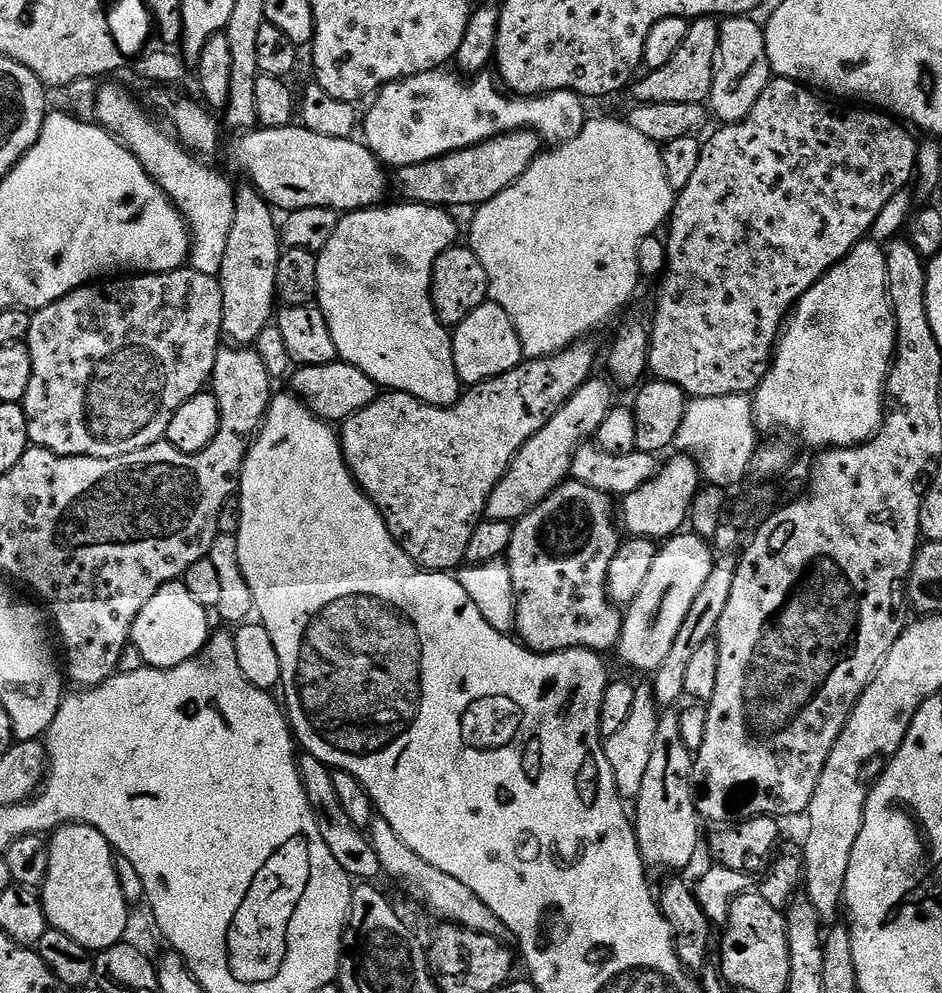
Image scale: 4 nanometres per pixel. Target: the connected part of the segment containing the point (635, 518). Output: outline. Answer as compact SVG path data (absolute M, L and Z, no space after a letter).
M676 454L668 465L657 471L656 477L636 492L623 497L618 508L622 528L629 537L663 542L679 533L689 523L692 503L702 487L699 464L687 454Z

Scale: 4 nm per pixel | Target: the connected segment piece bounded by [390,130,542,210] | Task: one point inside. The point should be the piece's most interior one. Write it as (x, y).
(473, 175)

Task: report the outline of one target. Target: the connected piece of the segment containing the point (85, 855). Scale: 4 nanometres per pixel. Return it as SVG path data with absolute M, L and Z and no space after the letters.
M64 824L51 833L48 840L50 850L50 870L40 892L40 901L44 904L44 913L49 925L62 934L70 934L74 942L93 953L103 952L104 949L121 943L125 939L124 931L128 928L128 911L130 905L122 894L122 886L118 882L116 873L116 856L112 851L112 844L106 842L94 826L85 824Z

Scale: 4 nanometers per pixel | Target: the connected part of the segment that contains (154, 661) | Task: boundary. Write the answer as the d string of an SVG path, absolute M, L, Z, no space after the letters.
M173 582L162 586L138 614L132 627L131 647L150 668L173 668L187 660L195 660L203 653L209 639L209 609L202 606L186 590L183 582Z

